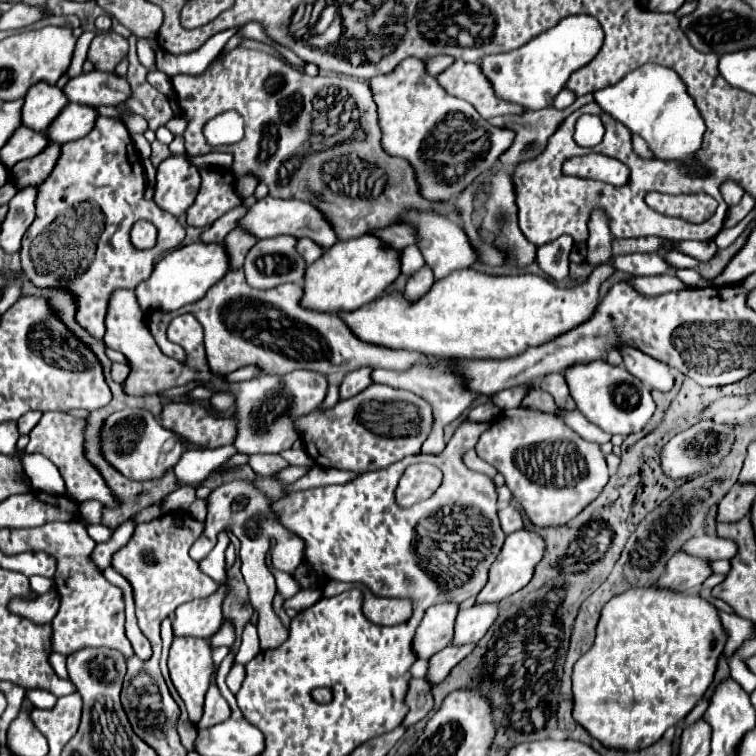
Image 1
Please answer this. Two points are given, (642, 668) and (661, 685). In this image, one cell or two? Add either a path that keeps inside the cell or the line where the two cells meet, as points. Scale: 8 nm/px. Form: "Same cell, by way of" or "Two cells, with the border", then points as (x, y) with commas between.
Same cell, by way of (652, 676)

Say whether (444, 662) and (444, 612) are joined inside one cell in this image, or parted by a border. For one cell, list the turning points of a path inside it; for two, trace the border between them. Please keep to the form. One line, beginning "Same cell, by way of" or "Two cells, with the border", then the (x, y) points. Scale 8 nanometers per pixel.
Two cells, with the border (430, 660), (430, 658), (435, 653), (442, 651), (446, 646), (452, 644)

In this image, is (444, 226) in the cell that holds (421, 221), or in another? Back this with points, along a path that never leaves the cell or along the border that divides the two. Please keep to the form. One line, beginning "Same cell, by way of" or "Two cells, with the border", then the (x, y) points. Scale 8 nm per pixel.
Same cell, by way of (433, 226)

